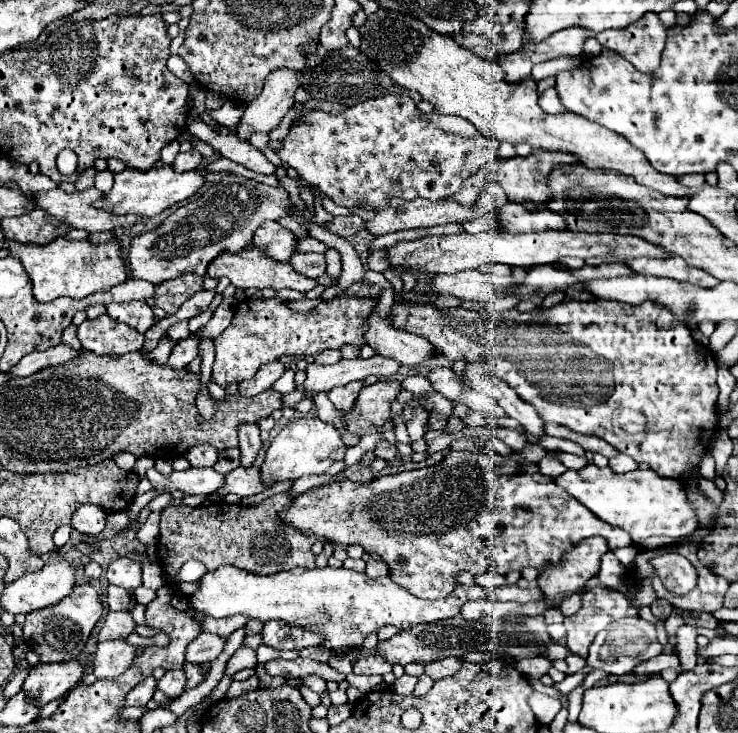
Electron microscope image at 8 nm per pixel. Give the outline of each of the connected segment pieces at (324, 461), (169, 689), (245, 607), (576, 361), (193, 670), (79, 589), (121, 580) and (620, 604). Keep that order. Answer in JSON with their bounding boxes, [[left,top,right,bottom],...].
[[261,416,345,482],[157,670,185,698],[189,566,493,650],[389,300,719,478],[183,662,203,688],[23,584,103,662],[107,558,143,590],[563,586,637,658]]

